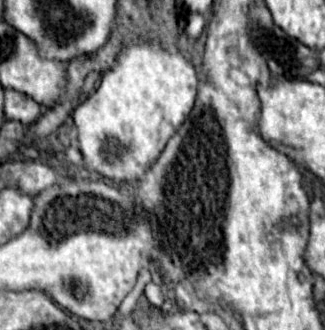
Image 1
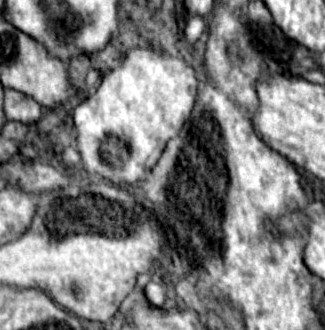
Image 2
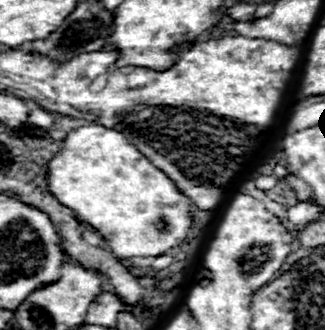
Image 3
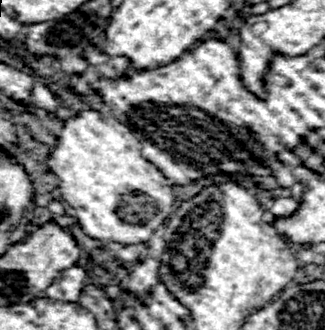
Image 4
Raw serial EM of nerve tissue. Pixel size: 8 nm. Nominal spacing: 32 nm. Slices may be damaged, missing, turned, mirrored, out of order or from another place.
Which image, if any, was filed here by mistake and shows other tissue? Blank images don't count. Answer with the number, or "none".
none

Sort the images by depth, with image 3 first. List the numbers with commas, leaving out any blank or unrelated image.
3, 1, 2, 4

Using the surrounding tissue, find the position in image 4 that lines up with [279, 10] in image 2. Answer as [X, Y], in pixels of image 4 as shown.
[46, 10]

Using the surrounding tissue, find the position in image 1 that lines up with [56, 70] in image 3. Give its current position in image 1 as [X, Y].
[245, 34]

